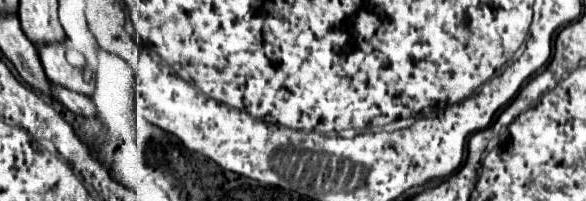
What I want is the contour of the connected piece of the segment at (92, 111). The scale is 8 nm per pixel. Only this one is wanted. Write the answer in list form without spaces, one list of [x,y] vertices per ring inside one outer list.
[[[52,84],[52,92],[54,92],[56,100],[62,102],[74,114],[80,114],[84,118],[96,118],[98,116],[98,110],[96,110],[96,104],[92,102],[92,98],[82,96],[82,94],[76,94],[76,92],[66,90],[66,88],[60,88],[56,84]]]

